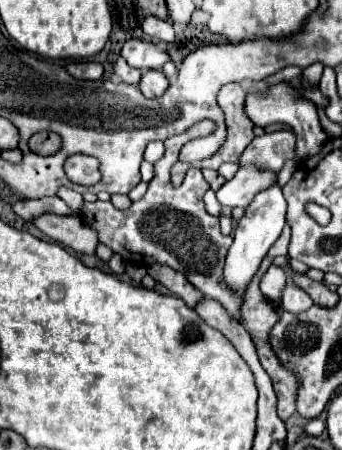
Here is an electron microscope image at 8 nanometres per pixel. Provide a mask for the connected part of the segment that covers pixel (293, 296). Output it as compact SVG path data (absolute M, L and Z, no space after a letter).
M287 287L283 291L281 303L283 303L283 309L287 309L291 313L301 313L311 307L311 297L305 291L301 291L299 287Z

